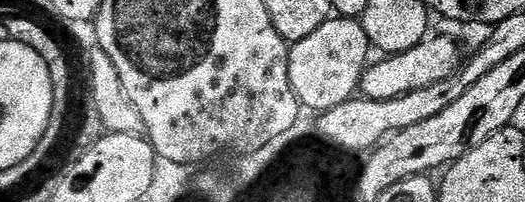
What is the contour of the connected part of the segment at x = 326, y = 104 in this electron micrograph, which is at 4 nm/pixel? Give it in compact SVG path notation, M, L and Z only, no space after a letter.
M328 17L327 21L322 23L313 34L296 41L288 49L287 61L290 85L293 86L300 105L306 111L309 109L315 111L315 114L322 114L352 99L358 91L359 80L369 62L369 52L371 52L371 45L362 21L354 17Z

